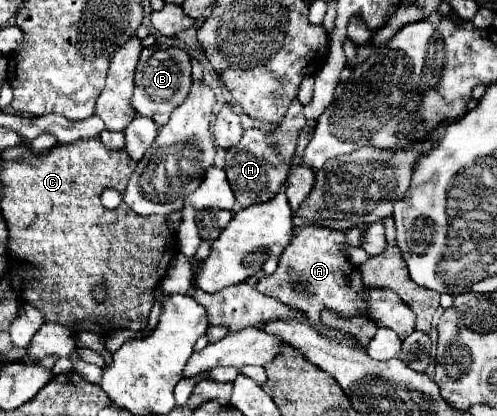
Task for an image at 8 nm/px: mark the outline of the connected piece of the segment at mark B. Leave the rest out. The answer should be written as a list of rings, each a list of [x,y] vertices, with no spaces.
[[[154,43],[152,47],[142,49],[142,55],[136,65],[136,77],[134,77],[134,95],[132,95],[132,107],[138,115],[150,117],[156,125],[166,125],[170,119],[170,113],[188,97],[192,75],[190,75],[190,55],[184,49]]]

